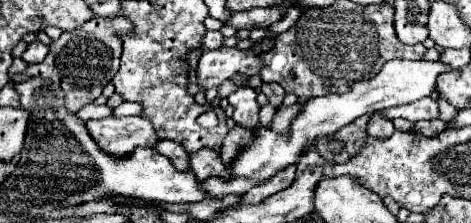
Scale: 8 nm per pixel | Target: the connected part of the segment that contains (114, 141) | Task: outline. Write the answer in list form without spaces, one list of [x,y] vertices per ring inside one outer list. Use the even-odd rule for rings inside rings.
[[[107,117],[85,123],[91,137],[107,153],[127,155],[135,147],[155,147],[157,133],[145,117]]]

